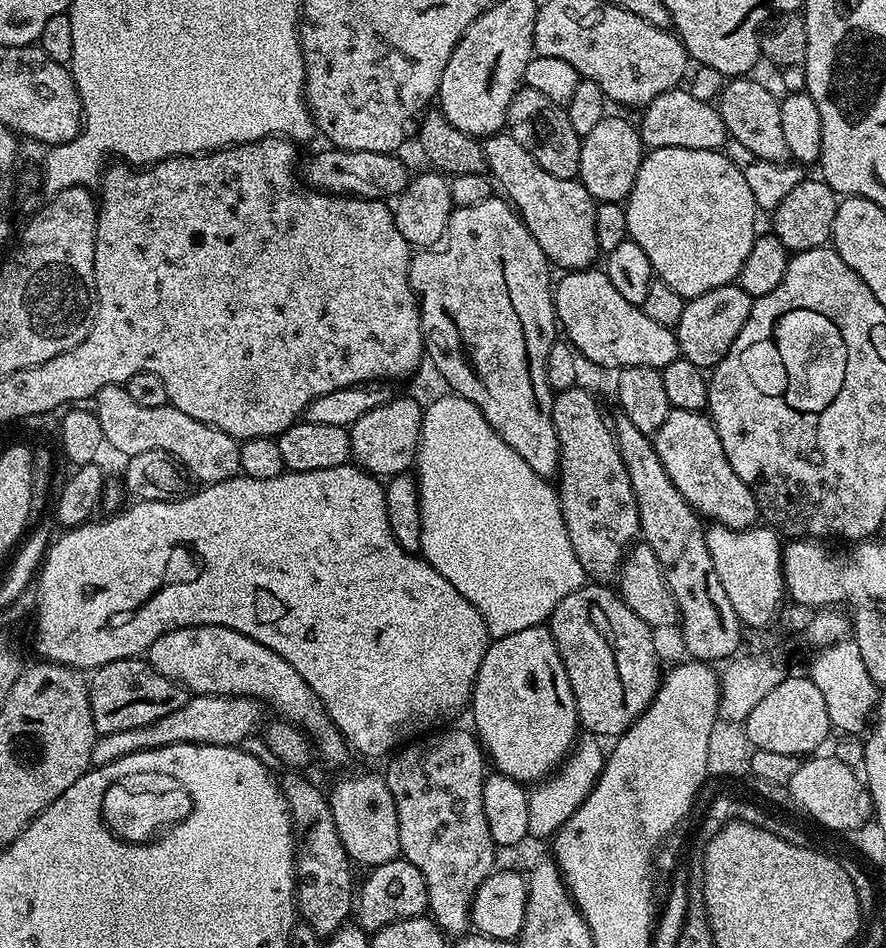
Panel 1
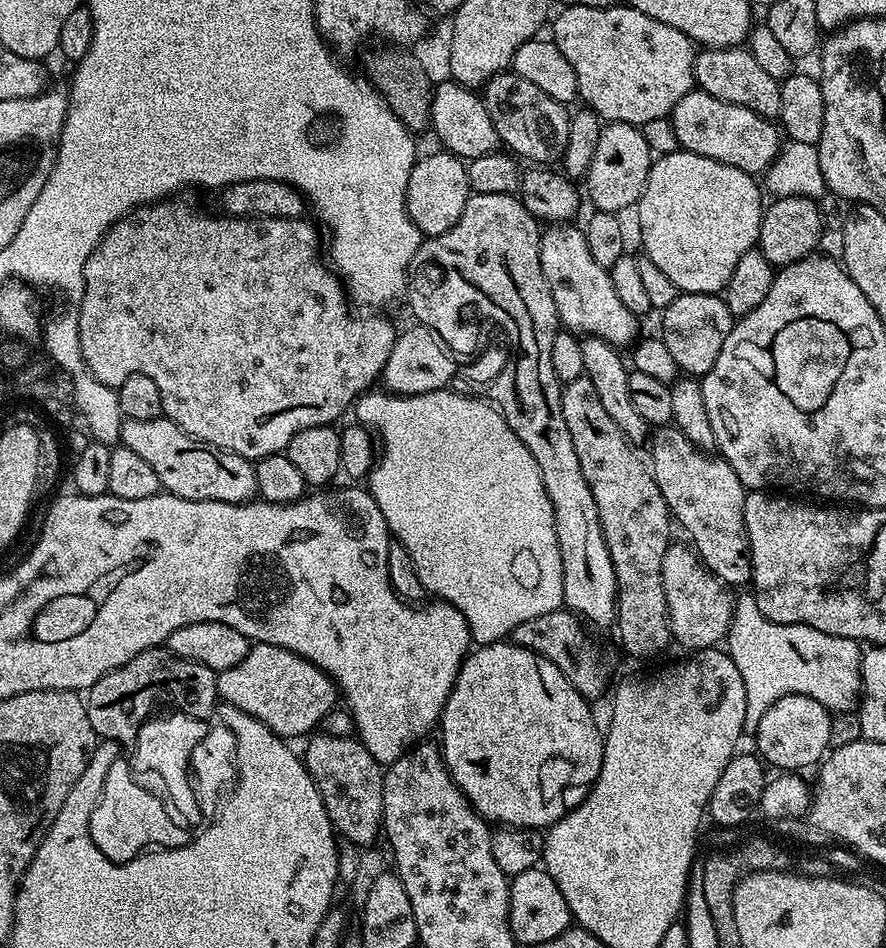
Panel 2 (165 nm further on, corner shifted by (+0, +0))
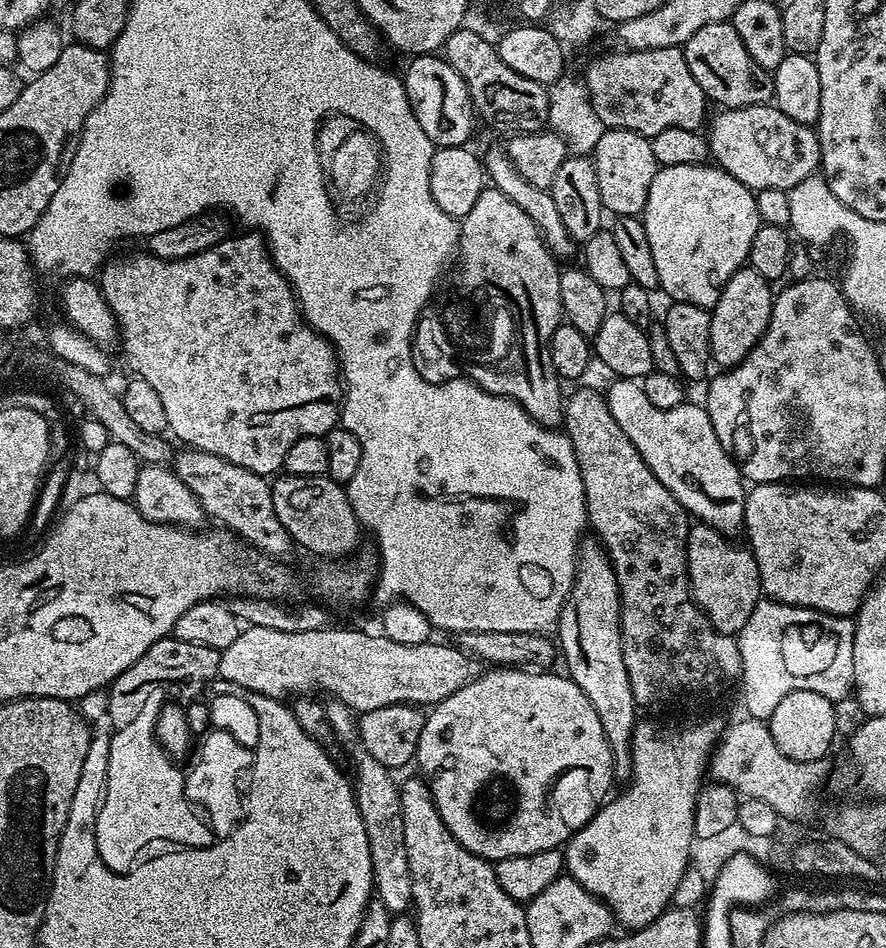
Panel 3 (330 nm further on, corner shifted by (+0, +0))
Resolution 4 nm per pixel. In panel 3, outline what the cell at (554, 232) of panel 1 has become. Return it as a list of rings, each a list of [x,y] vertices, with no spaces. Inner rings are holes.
[[[440,54],[414,56],[407,62],[408,69],[402,72],[406,98],[410,102],[410,110],[414,110],[414,118],[418,118],[418,126],[426,130],[426,138],[441,148],[467,145],[478,125],[478,117],[466,90],[466,82],[462,82],[458,70],[454,70],[454,66],[450,66]]]

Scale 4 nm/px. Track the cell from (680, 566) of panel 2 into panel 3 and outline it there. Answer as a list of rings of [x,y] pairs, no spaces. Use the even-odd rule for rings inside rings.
[[[693,523],[688,529],[688,586],[696,605],[722,634],[736,636],[746,626],[754,606],[762,599],[758,562],[747,546],[735,548],[729,537],[709,524]]]

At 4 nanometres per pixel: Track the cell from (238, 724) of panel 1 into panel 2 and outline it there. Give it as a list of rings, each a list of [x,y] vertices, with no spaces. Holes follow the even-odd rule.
[[[253,643],[238,666],[218,673],[216,685],[219,699],[223,703],[225,700],[228,708],[237,708],[258,718],[258,722],[281,738],[307,737],[323,725],[328,711],[338,704],[338,689],[331,676],[282,646]]]

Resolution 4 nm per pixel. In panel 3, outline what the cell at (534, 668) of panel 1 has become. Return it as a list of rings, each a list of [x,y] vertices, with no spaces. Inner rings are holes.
[[[524,666],[515,668],[489,667],[481,671],[462,690],[454,690],[450,698],[438,702],[425,715],[422,734],[418,738],[415,763],[420,764],[423,779],[432,792],[432,801],[436,804],[442,822],[446,822],[446,830],[454,834],[454,838],[466,850],[489,862],[502,858],[514,858],[518,854],[538,854],[542,850],[560,848],[568,843],[570,837],[595,814],[601,804],[609,799],[613,791],[614,765],[612,751],[606,742],[606,734],[602,730],[602,721],[598,718],[594,706],[590,706],[590,698],[582,694],[582,690],[567,674],[555,676],[552,670],[529,670]]]

